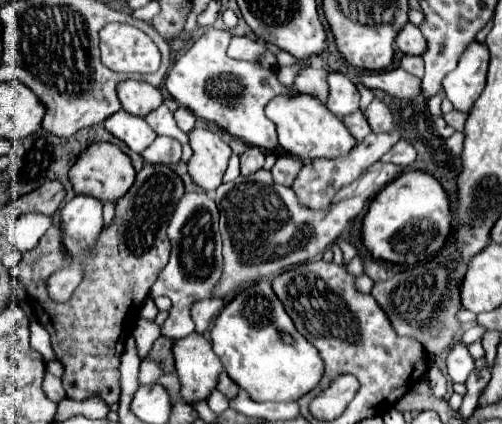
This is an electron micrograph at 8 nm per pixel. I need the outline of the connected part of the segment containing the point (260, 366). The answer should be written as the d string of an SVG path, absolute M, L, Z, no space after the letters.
M261 280L249 290L237 294L231 302L225 304L221 314L211 326L211 342L215 354L221 358L225 372L239 388L247 390L255 402L291 402L305 396L313 386L319 384L323 376L323 360L319 352L297 332L293 320L281 306L277 294L273 294L271 280Z

